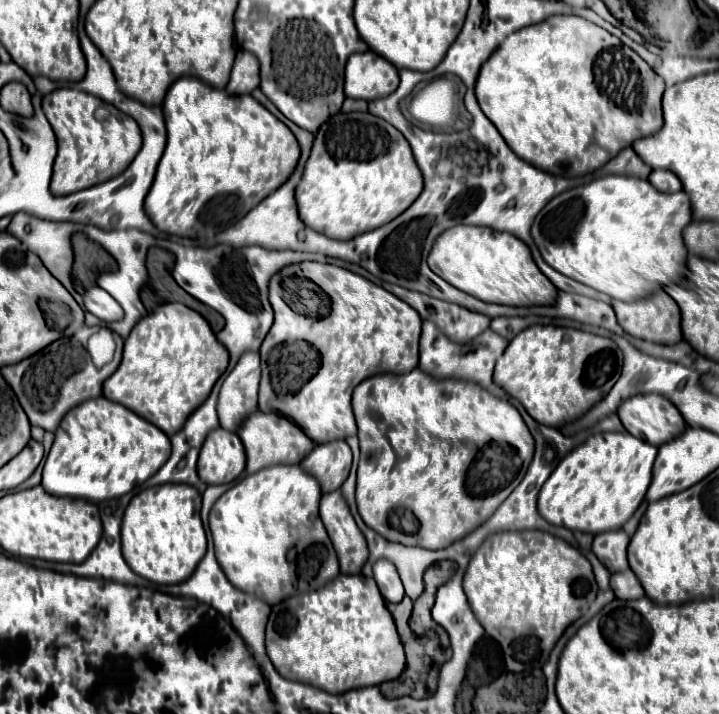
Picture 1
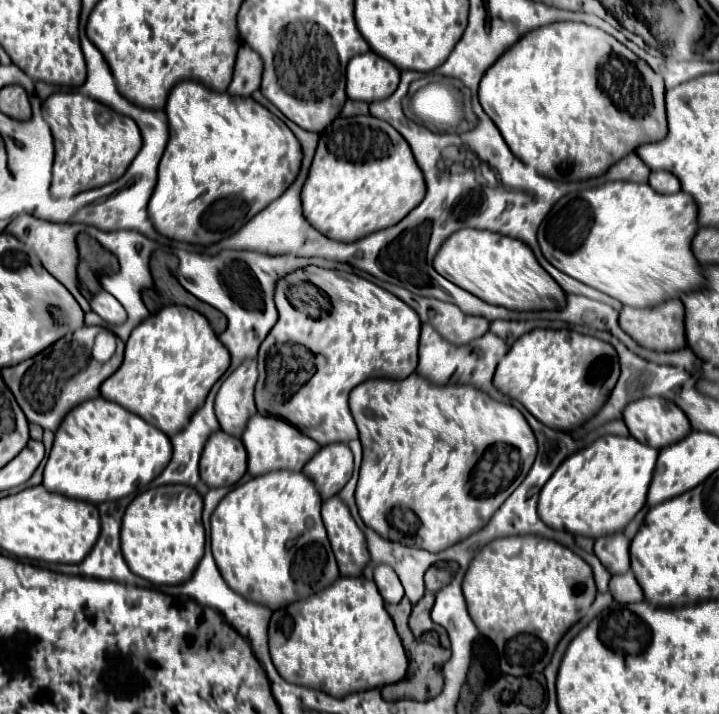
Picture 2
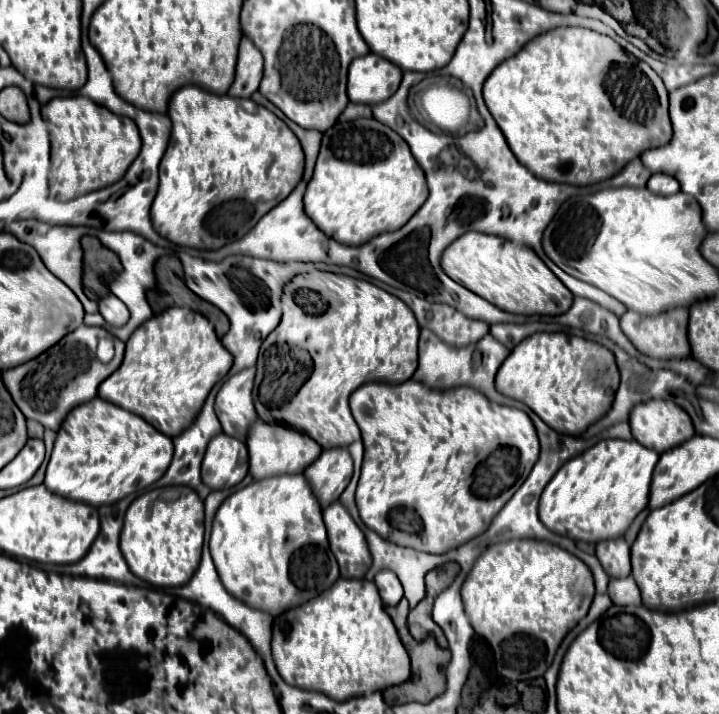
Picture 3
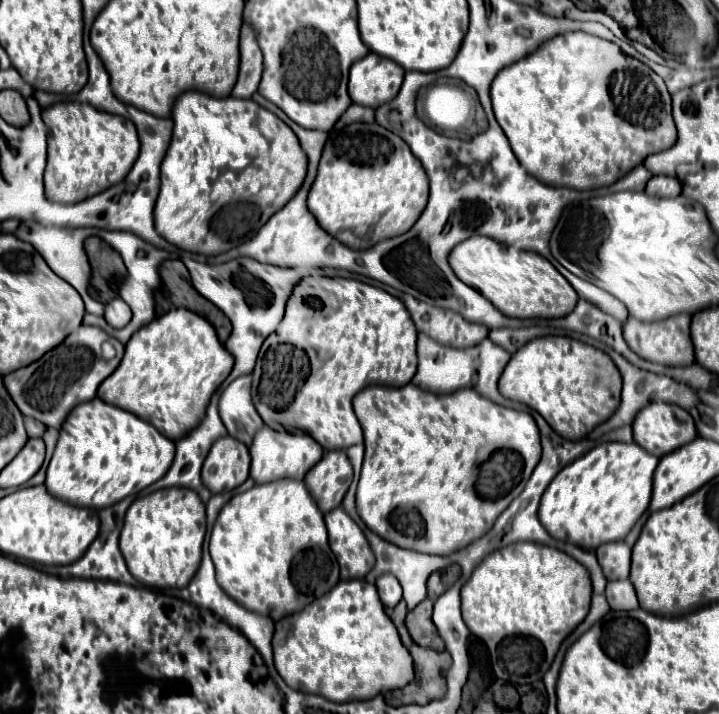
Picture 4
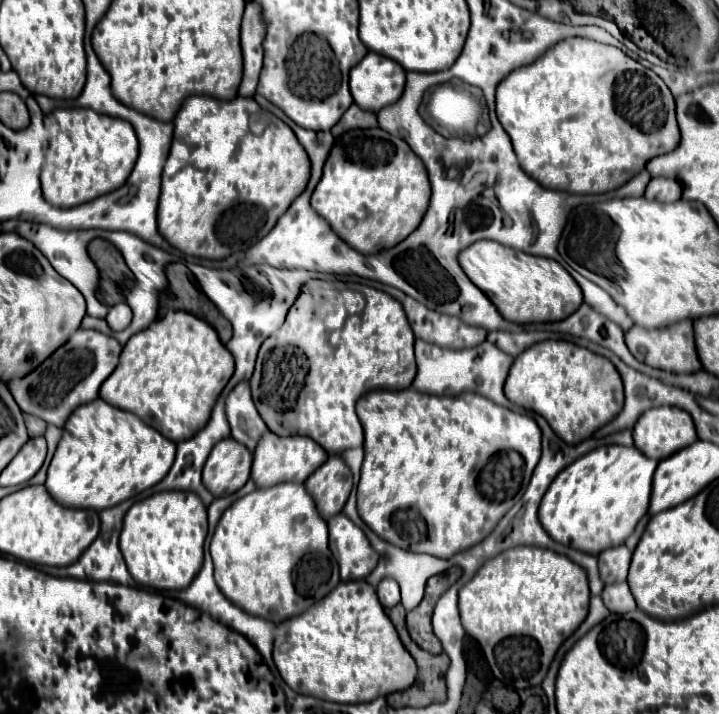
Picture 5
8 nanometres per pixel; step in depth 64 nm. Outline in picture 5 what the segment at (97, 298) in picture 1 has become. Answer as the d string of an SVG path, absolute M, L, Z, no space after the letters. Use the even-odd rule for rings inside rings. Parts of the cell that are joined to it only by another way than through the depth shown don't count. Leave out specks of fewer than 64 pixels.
M120 302L120 304L114 304L110 310L108 310L108 316L106 316L106 322L112 330L124 330L132 320L132 310L126 302Z

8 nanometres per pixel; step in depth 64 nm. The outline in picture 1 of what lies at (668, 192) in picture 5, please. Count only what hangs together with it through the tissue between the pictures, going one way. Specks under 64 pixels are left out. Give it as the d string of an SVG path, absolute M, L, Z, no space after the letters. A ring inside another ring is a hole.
M652 170L648 180L660 192L678 192L678 190L682 190L682 184L680 184L678 176L670 170Z

